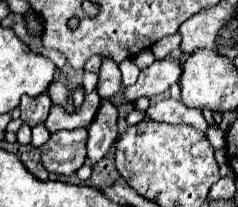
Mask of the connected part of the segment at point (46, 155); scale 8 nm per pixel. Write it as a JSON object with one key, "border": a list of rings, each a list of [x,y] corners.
{"border":[[[85,129],[53,133],[51,139],[41,145],[43,167],[59,175],[73,175],[85,163],[85,141]]]}

